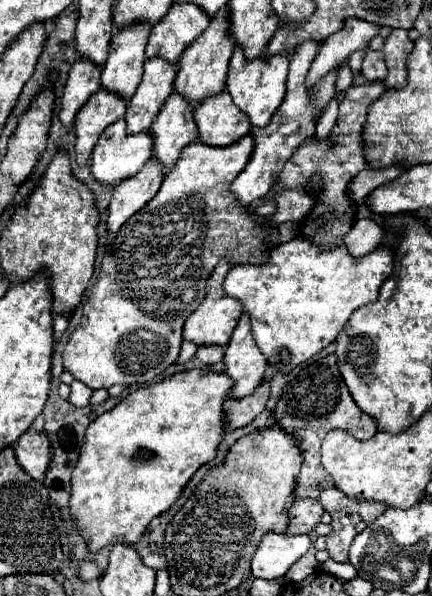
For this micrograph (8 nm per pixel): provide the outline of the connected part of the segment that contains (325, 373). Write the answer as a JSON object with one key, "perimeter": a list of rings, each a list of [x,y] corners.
{"perimeter":[[[325,355],[305,365],[297,373],[297,377],[289,381],[281,391],[281,397],[275,405],[275,413],[277,413],[277,425],[281,425],[289,433],[295,431],[299,445],[303,449],[305,461],[297,479],[297,489],[295,489],[297,499],[319,497],[323,489],[333,487],[333,479],[325,473],[325,467],[321,465],[321,459],[319,459],[319,445],[329,429],[341,427],[353,433],[357,439],[369,439],[377,431],[377,423],[373,421],[373,417],[369,417],[367,413],[361,413],[361,409],[357,409],[357,403],[349,395],[349,389],[341,379],[335,355]]]}

